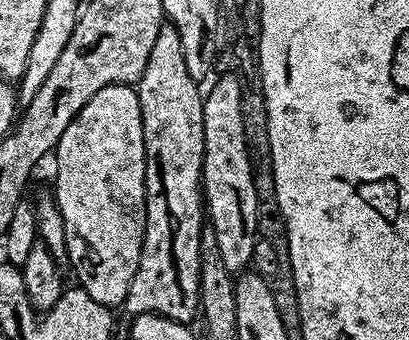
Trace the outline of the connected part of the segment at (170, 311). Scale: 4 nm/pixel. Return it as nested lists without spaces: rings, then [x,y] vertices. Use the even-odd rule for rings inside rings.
[[[164,24],[160,28],[160,36],[156,36],[156,40],[152,43],[152,53],[148,55],[148,64],[144,64],[144,76],[140,76],[140,80],[136,83],[138,91],[138,99],[140,100],[140,116],[142,117],[142,127],[144,128],[144,148],[146,149],[146,231],[144,232],[144,244],[140,252],[140,264],[136,268],[136,276],[132,276],[132,288],[128,292],[124,303],[124,310],[130,313],[130,316],[139,314],[159,314],[168,320],[176,320],[187,324],[193,323],[193,318],[197,319],[200,314],[200,303],[198,301],[198,289],[200,288],[200,232],[204,225],[204,195],[202,192],[202,161],[204,160],[204,112],[202,111],[203,91],[198,91],[199,83],[192,76],[192,72],[188,72],[188,63],[184,60],[184,47],[180,45],[180,32],[176,32],[176,28],[169,24]]]

